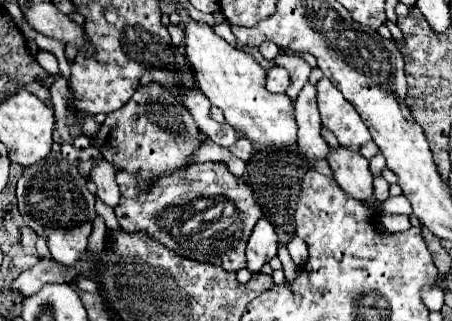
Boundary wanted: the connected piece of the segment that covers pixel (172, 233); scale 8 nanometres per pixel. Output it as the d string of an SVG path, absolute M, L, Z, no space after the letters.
M188 164L176 176L160 176L148 192L140 192L128 172L118 172L116 184L122 196L114 212L124 232L148 232L148 236L190 260L216 264L228 272L246 268L246 242L262 212L250 186L232 176L226 164Z

